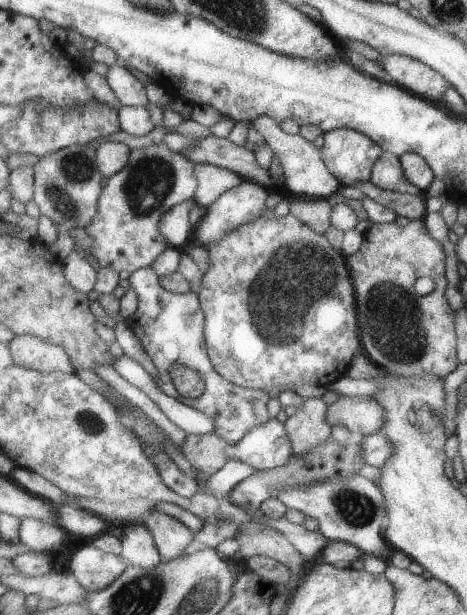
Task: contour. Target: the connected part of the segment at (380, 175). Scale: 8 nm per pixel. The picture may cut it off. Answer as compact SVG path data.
M383 151L373 163L370 181L377 188L383 190L395 191L396 193L424 194L420 188L405 178L399 157L389 151Z

